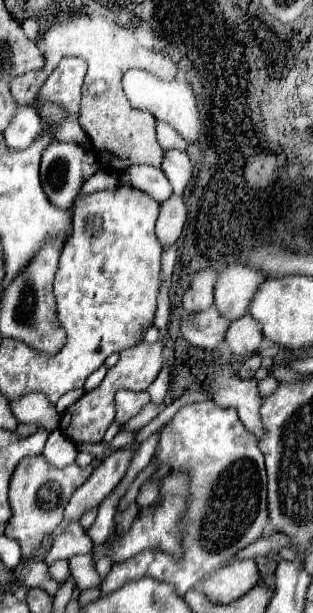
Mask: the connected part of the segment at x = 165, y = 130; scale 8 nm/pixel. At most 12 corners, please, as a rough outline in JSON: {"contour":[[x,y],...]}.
{"contour":[[157,122],[157,140],[163,150],[185,150],[187,142],[165,122]]}

